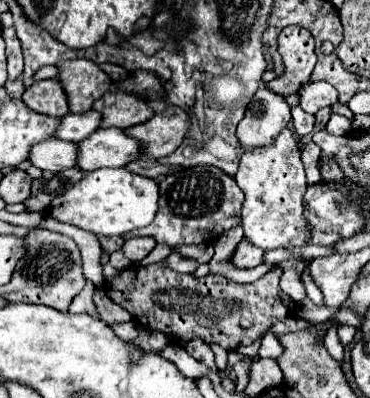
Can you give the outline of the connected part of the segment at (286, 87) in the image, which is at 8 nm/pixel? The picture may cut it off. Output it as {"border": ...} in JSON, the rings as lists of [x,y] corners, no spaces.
{"border":[[[286,27],[278,35],[278,52],[284,59],[286,71],[282,77],[264,85],[272,91],[280,91],[282,95],[292,95],[300,89],[300,85],[308,83],[316,65],[314,38],[304,27]]]}

